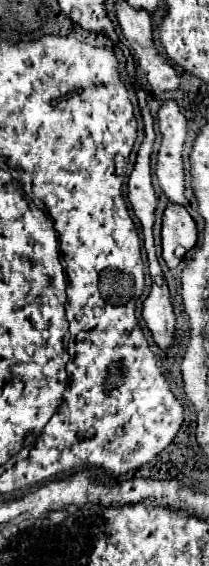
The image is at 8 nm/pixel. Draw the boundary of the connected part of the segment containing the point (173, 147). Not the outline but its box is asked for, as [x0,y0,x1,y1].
[156,100,186,206]

